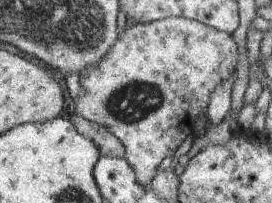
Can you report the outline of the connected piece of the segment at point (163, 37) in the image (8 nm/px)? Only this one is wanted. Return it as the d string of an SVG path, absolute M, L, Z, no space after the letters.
M183 17L156 19L146 23L136 22L130 28L125 28L124 32L118 36L118 40L114 42L114 46L108 50L106 56L96 66L88 66L88 68L81 71L80 85L82 91L74 98L75 113L86 120L90 120L90 122L94 122L94 124L106 127L115 138L118 138L126 149L124 158L136 172L138 184L142 184L142 186L150 185L151 181L159 173L158 168L162 161L167 157L172 157L182 142L186 140L186 137L193 135L193 127L198 126L198 122L202 122L203 113L207 111L210 96L216 86L220 82L226 82L226 79L235 76L235 72L238 70L238 58L238 42L234 42L234 34L217 30L202 22Z

